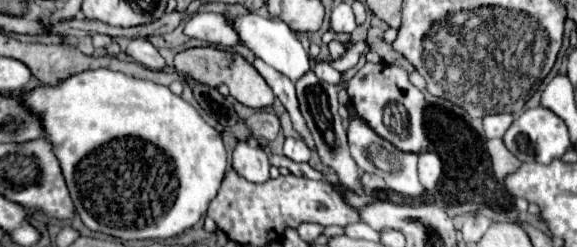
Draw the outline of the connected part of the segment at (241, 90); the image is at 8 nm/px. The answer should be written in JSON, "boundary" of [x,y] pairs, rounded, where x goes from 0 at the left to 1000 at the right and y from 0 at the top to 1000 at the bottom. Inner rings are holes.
{"boundary":[[[331,194],[321,211],[310,211],[303,227],[303,275],[314,300],[331,308],[334,324],[359,340],[359,348],[380,348],[380,340],[393,340],[397,348],[397,381],[432,429],[432,437],[463,437],[473,421],[477,389],[470,381],[470,356],[463,348],[463,332],[456,332],[456,316],[449,308],[449,291],[428,251],[421,243],[414,219],[404,211],[390,211],[390,202],[376,202],[376,194]]]}

